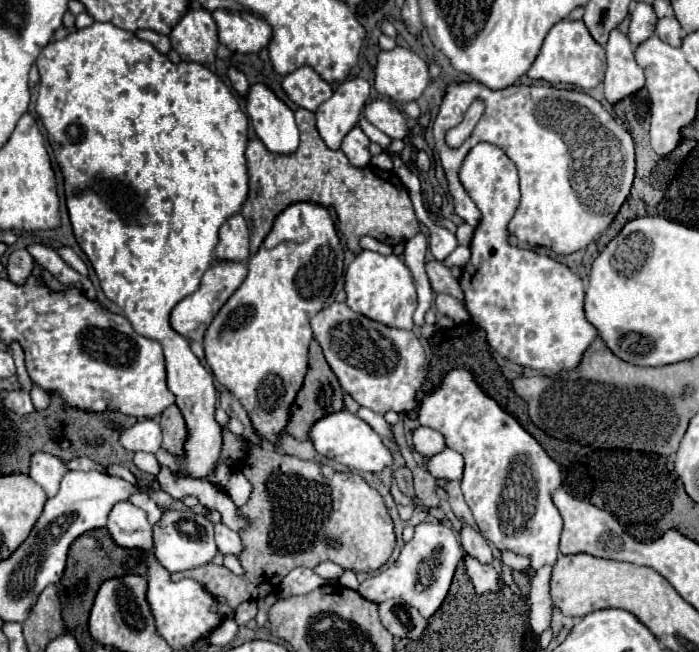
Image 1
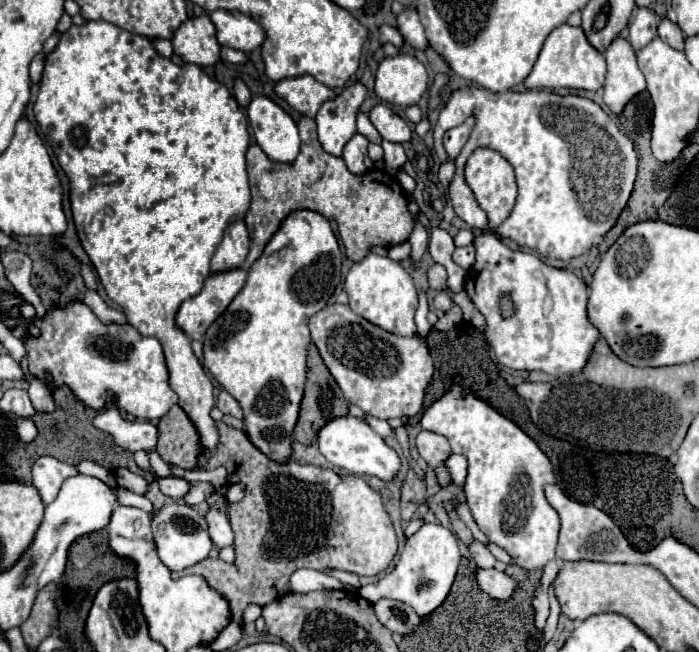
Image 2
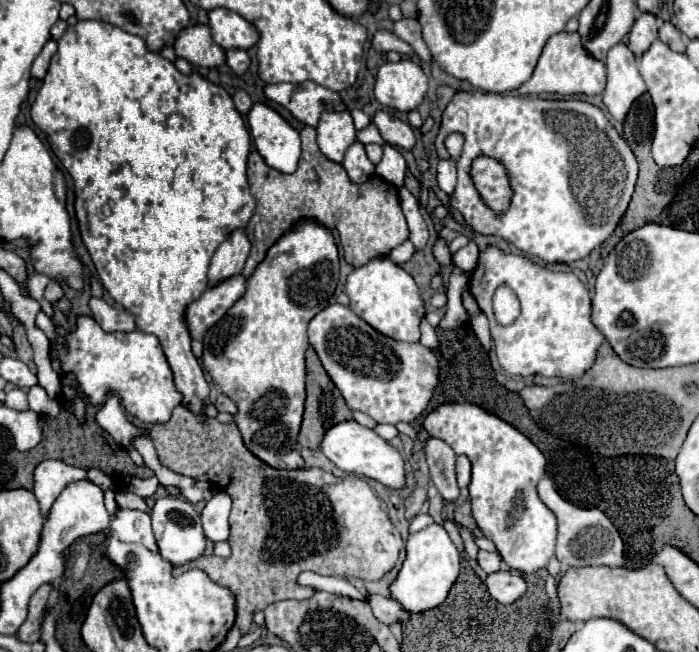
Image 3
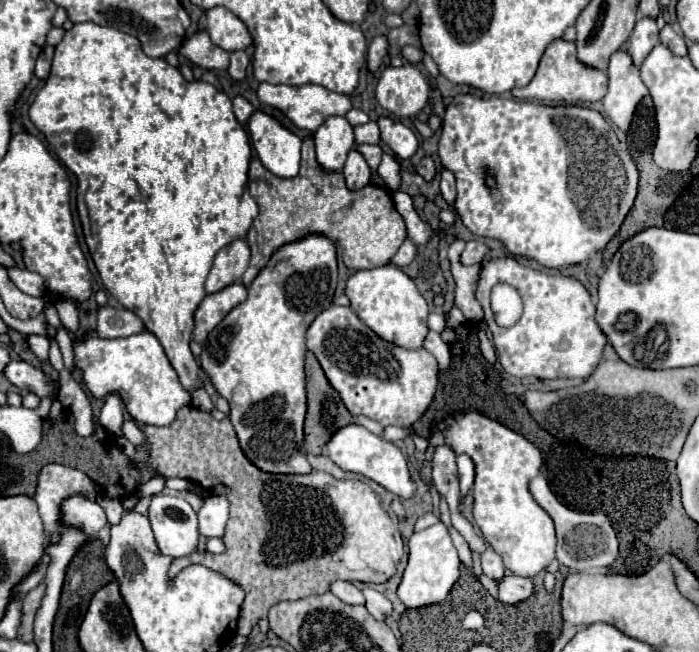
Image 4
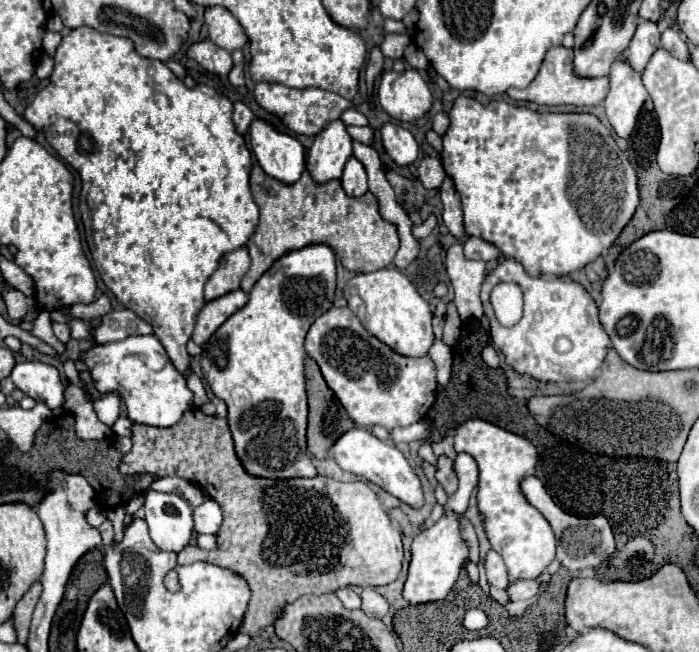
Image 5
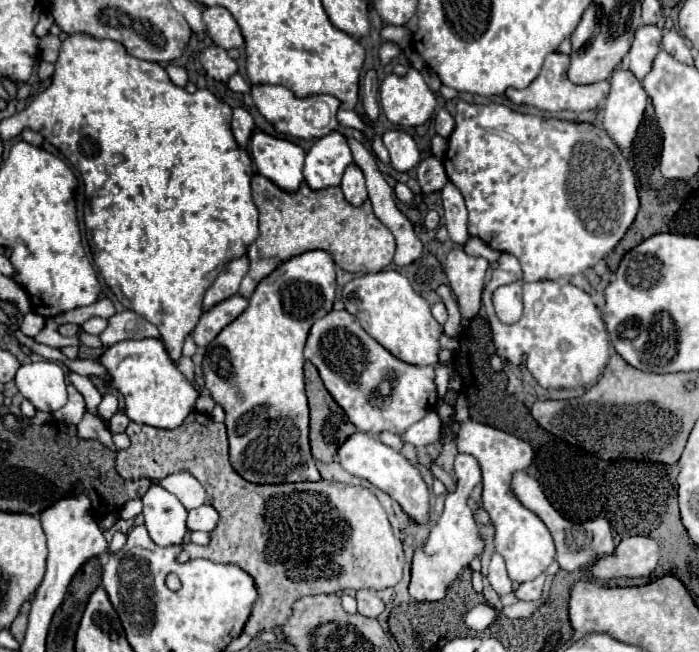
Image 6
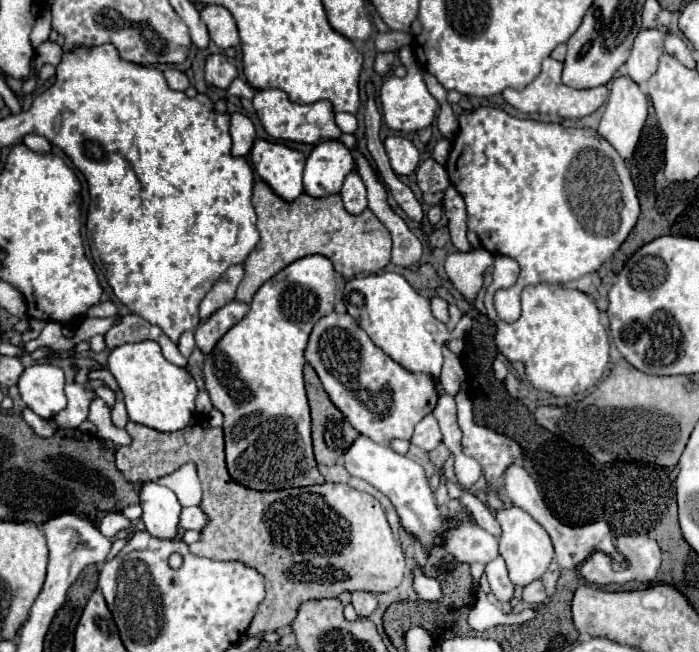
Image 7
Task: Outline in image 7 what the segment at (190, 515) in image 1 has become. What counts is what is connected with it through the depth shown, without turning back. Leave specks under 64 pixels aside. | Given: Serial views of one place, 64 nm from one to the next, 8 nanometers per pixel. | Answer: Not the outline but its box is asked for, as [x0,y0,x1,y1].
[140,482,182,540]

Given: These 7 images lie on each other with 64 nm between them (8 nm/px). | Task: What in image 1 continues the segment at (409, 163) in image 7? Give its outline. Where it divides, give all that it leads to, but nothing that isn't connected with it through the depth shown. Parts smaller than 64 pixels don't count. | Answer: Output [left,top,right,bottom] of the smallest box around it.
[364,100,406,138]

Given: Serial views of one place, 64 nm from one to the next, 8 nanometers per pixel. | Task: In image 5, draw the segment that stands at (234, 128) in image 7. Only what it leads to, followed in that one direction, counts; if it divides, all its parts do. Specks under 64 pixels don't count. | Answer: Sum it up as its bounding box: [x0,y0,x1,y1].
[234,102,254,134]

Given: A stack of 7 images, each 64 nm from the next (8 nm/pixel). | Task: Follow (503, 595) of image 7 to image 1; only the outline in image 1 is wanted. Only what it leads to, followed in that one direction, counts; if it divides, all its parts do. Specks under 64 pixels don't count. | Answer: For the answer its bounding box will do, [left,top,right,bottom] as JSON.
[460,522,494,564]

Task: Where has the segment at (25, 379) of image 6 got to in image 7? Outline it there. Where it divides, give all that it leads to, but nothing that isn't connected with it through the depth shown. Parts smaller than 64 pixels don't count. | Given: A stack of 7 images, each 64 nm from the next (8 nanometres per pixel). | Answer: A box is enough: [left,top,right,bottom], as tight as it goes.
[18,362,66,420]

